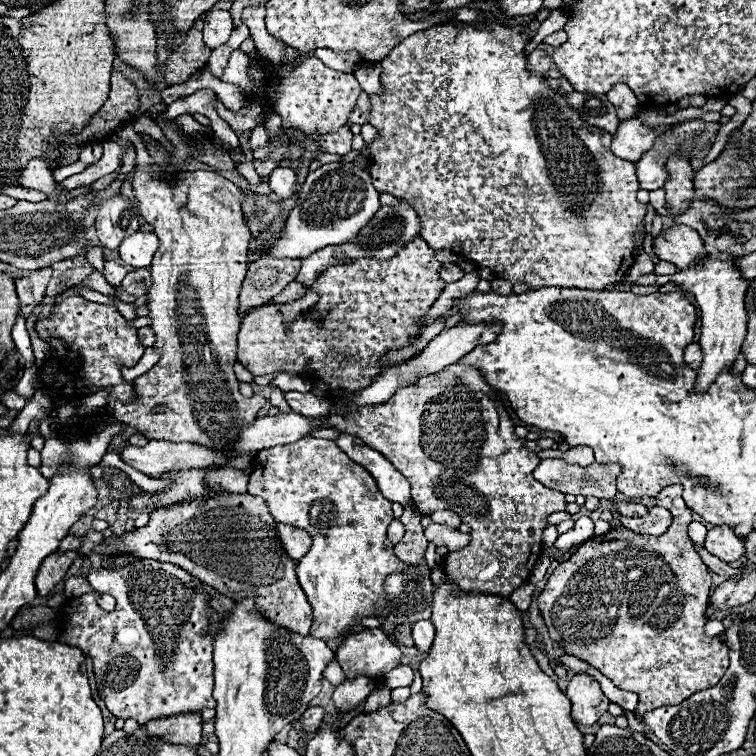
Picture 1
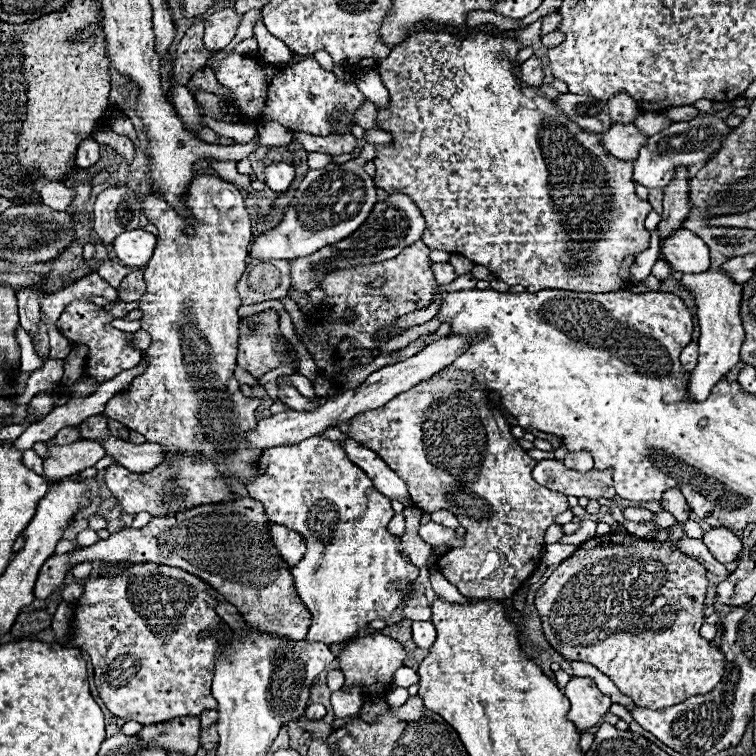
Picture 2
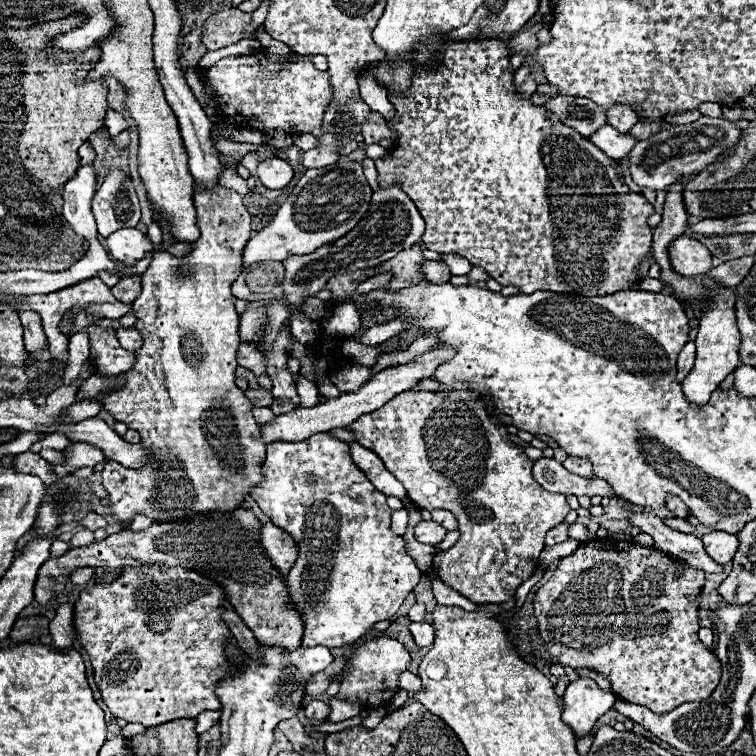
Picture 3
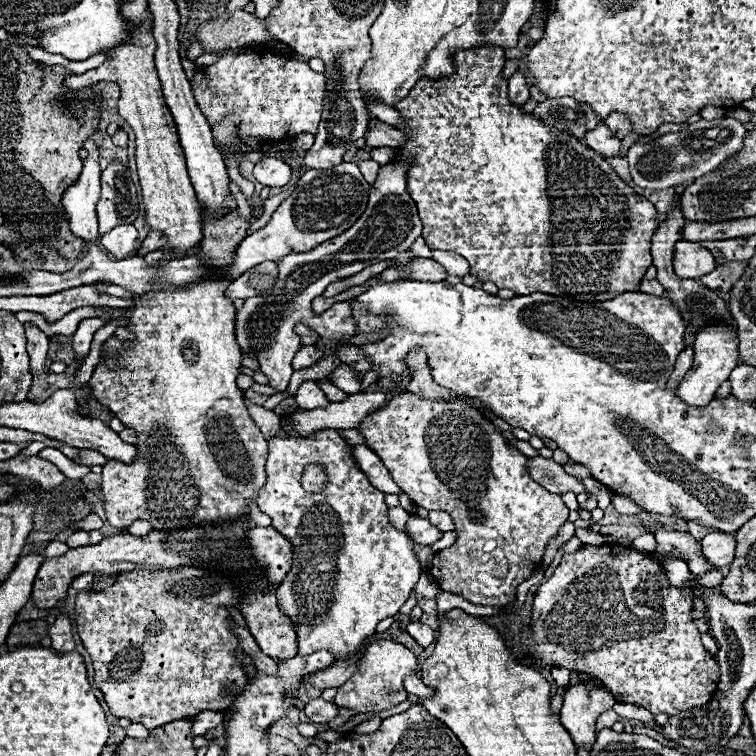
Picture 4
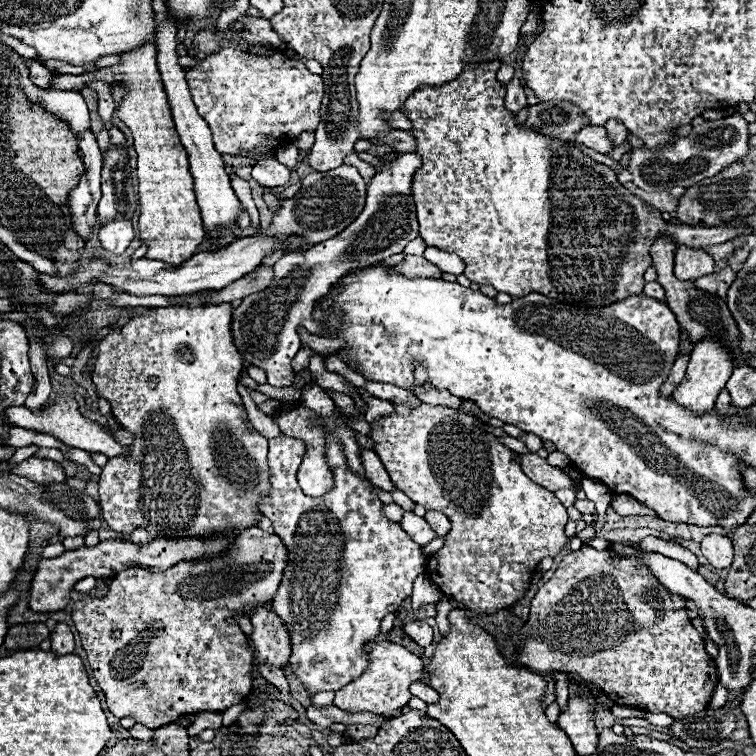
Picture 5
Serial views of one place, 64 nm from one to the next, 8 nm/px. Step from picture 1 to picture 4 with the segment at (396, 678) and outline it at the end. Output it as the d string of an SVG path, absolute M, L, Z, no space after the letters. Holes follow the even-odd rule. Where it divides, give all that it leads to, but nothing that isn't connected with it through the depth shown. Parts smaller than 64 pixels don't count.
M408 676L408 678L404 680L404 688L406 688L408 694L416 694L416 696L432 696L432 690L426 688L418 676Z

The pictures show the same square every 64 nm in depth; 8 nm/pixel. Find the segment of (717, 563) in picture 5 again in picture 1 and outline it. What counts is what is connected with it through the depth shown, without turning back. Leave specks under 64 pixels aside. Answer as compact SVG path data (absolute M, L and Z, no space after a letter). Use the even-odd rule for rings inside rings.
M728 526L710 528L706 542L704 542L704 548L710 554L714 554L714 556L718 556L720 560L726 560L726 562L734 562L740 556L744 556L744 552L746 552L742 538L738 538L732 532L732 528L728 528Z

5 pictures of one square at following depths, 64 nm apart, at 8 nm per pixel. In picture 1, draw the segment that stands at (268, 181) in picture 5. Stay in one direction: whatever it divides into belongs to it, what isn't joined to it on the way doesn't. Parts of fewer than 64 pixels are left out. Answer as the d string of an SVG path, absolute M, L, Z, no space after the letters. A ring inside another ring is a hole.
M274 168L270 174L270 188L276 196L292 198L296 192L296 170L292 168Z

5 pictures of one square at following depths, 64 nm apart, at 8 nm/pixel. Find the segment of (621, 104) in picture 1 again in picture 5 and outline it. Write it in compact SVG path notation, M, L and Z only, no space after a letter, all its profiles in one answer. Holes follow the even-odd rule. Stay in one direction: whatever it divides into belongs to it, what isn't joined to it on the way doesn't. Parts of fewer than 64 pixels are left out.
M610 120L610 122L606 122L606 130L608 130L608 136L610 136L610 140L614 142L614 146L622 144L622 142L628 138L628 130L626 130L626 126L624 126L622 122L618 122L618 120Z

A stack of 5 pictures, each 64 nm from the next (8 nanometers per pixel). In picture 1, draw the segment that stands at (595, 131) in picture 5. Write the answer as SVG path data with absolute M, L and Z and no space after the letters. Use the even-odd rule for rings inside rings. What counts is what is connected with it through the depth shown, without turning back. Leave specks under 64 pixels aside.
M630 118L624 120L618 128L618 132L614 134L614 142L612 142L612 152L628 162L638 162L650 148L652 144L664 136L668 130L672 130L676 124L668 124L668 126L656 126L650 128L646 126L642 120L638 118Z

